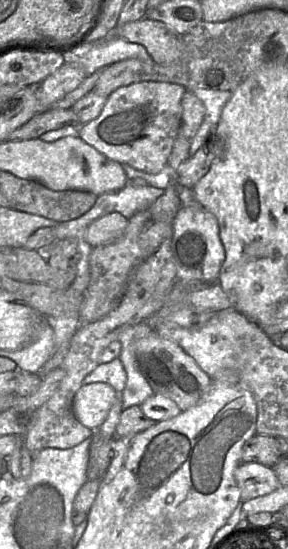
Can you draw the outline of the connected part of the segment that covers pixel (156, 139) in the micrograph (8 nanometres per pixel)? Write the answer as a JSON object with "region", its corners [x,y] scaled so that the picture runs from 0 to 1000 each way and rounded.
{"region":[[[500,148],[424,157],[392,166],[337,215],[281,226],[274,250],[378,290],[441,299],[510,317],[545,317],[580,301],[632,220],[632,177],[653,168],[622,153]]]}

